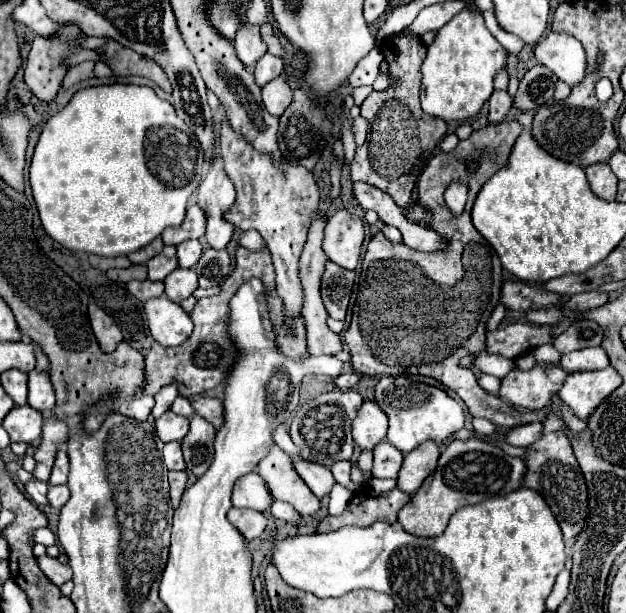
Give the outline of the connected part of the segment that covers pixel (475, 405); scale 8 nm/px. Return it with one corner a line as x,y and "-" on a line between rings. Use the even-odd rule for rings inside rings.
505,120
503,124
495,126
485,126
477,132
473,132
467,140
461,140
455,150
445,156
437,154
423,174
419,176
417,190
419,190
419,202
429,208
431,220
429,226
439,232
447,240
447,248
443,252
417,252
413,248
407,248
405,244
391,244
384,234
378,232
367,244
367,252
361,264
361,278
359,278
359,294
357,302
353,308
353,318
351,324
345,332
345,342
351,352
351,366
357,374
365,376
397,376
399,374
421,374
421,376
431,376
439,380
443,386
451,388
457,392
457,396
465,402
469,408
471,416
487,418
495,426
503,428
513,428
519,424
532,422
542,422
546,414
543,410
519,412
511,404
507,404
503,398
493,396
485,392
477,382
475,374
467,368
459,366
459,360
467,354
473,352
473,344
485,344
485,320
491,316
491,310
499,302
499,292
501,292
501,280
503,280
503,270
499,256
493,254
489,242
475,230
471,222
471,206
481,190
481,186
507,164
509,152
521,134
521,124
517,120
-
453,182
463,182
469,188
469,198
465,204
465,210
455,216
447,204
445,204
445,190

